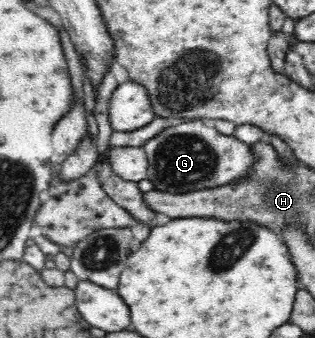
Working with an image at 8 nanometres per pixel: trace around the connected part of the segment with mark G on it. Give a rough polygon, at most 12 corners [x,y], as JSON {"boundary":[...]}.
{"boundary":[[192,119],[143,146],[152,189],[248,179],[254,146]]}

